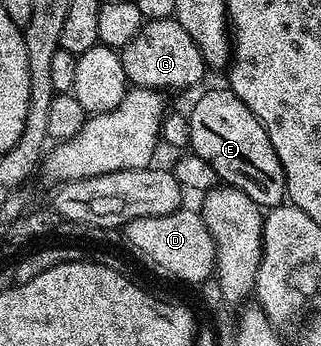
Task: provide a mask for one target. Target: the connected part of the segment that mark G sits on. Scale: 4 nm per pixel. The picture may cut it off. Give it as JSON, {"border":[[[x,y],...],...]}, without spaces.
{"border":[[[150,18],[141,27],[141,31],[119,53],[123,60],[123,72],[127,76],[130,87],[142,90],[189,90],[197,86],[207,75],[207,67],[199,48],[195,48],[195,40],[183,29],[177,19]]]}

